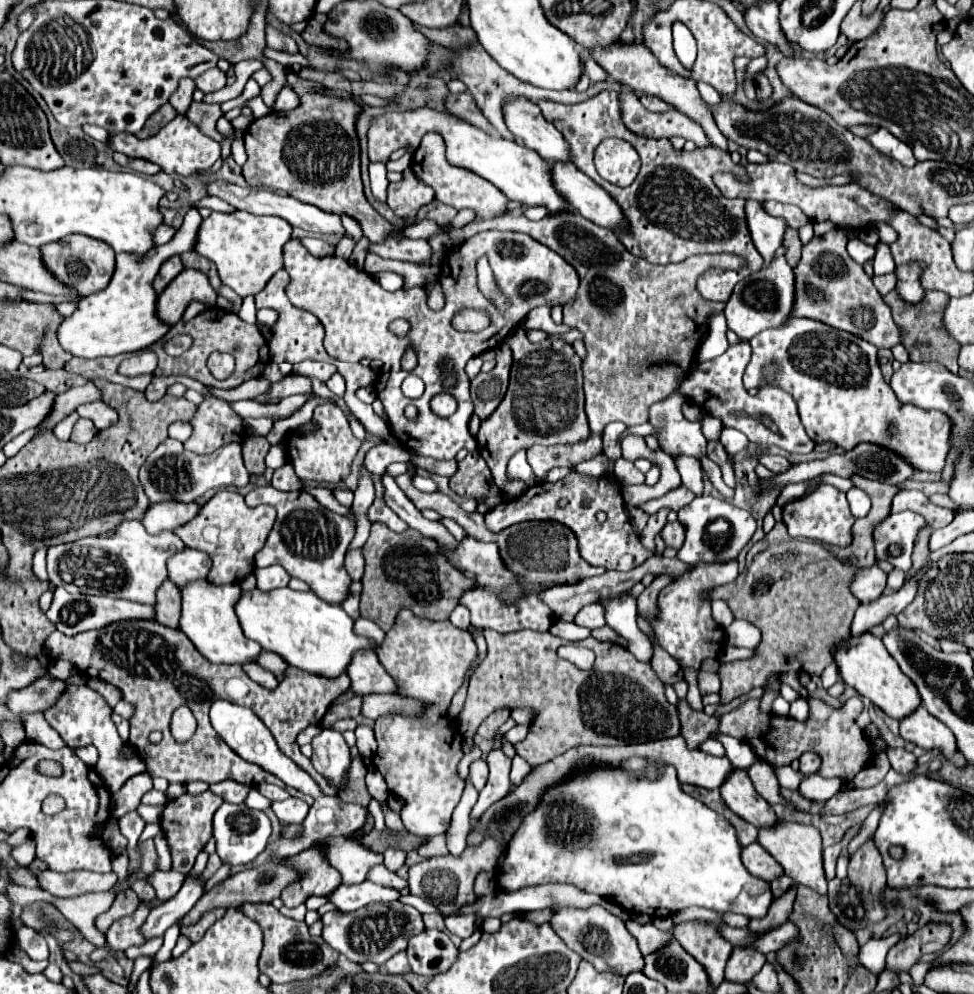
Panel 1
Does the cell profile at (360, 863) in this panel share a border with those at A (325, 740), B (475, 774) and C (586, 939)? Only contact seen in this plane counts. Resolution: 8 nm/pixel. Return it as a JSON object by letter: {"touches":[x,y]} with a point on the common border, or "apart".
{"A":"apart","B":"apart","C":"apart"}

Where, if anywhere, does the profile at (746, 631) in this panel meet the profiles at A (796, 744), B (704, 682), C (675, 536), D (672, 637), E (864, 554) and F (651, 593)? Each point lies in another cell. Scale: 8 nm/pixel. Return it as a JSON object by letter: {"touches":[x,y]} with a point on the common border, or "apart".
{"A":"apart","B":"apart","C":"apart","D":{"touches":[724,635]},"E":{"touches":[753,626]},"F":"apart"}

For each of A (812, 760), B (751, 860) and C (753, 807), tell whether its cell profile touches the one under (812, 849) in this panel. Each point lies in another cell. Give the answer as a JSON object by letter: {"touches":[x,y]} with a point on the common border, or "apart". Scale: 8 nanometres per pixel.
{"A":"apart","B":{"touches":[772,855]},"C":{"touches":[770,826]}}

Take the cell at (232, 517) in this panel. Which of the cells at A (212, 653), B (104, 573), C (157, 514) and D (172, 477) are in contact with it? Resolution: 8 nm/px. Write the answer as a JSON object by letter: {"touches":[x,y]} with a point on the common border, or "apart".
{"A":{"touches":[222,584]},"B":{"touches":[181,539]},"C":{"touches":[190,520]},"D":{"touches":[225,488]}}

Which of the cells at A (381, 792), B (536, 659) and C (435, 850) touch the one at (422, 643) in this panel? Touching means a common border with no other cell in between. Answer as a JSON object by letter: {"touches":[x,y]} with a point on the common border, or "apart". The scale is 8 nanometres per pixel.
{"A":{"touches":[382,776]},"B":{"touches":[458,730]},"C":{"touches":[436,835]}}

